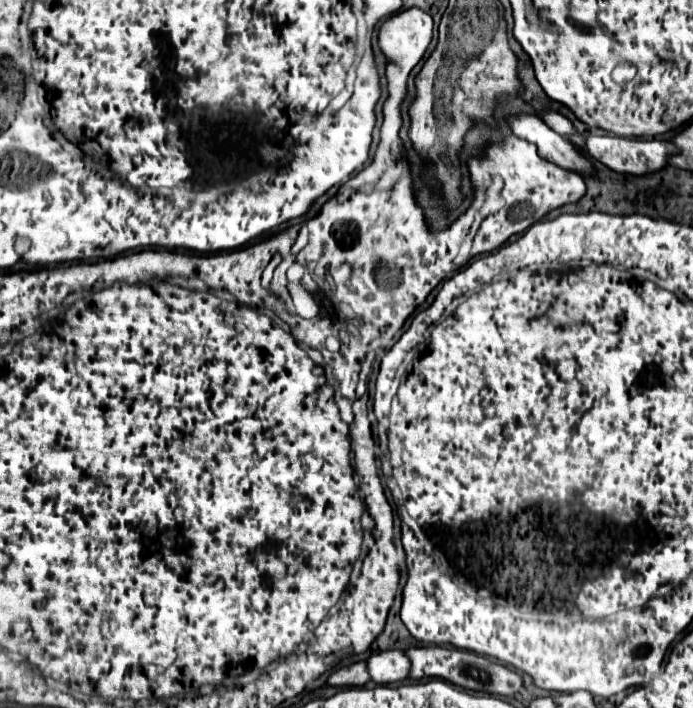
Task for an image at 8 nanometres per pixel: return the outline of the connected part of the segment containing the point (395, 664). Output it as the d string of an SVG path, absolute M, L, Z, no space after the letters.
M385 650L367 658L367 672L375 684L391 684L407 678L407 658L401 650Z

